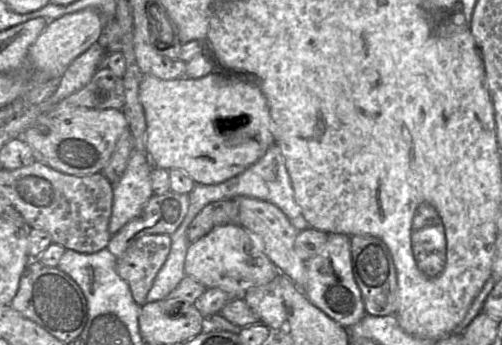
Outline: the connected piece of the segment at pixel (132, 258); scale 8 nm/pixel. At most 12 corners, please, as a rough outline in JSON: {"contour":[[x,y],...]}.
{"contour":[[168,234],[137,239],[117,272],[142,306],[171,248]]}

